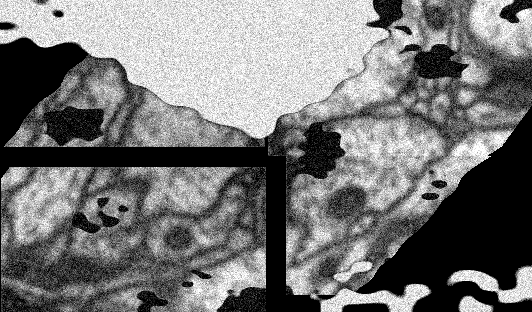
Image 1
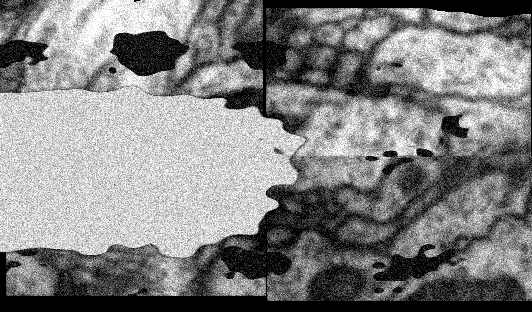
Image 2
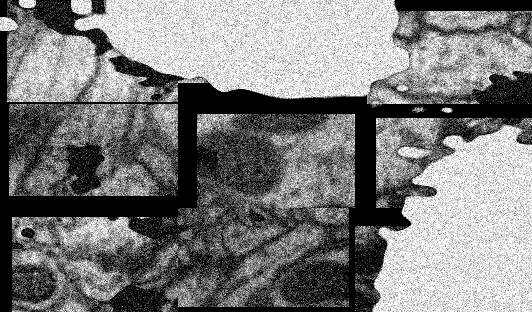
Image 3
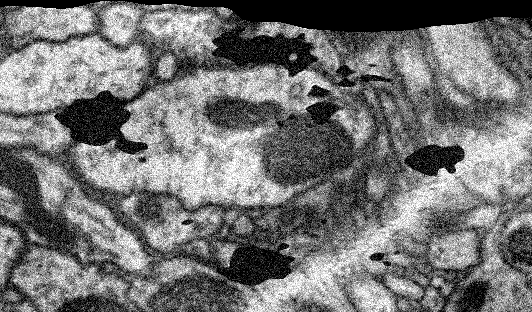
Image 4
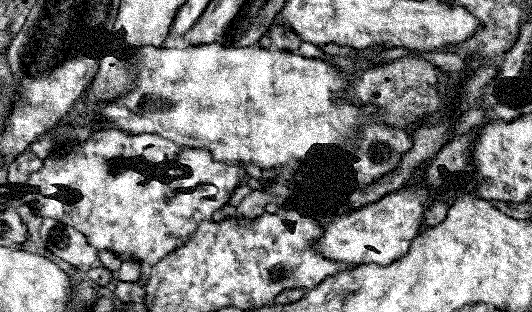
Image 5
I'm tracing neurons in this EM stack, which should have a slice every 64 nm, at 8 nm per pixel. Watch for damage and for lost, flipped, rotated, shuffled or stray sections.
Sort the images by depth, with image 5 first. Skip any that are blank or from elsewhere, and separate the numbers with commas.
5, 1, 2, 3, 4

